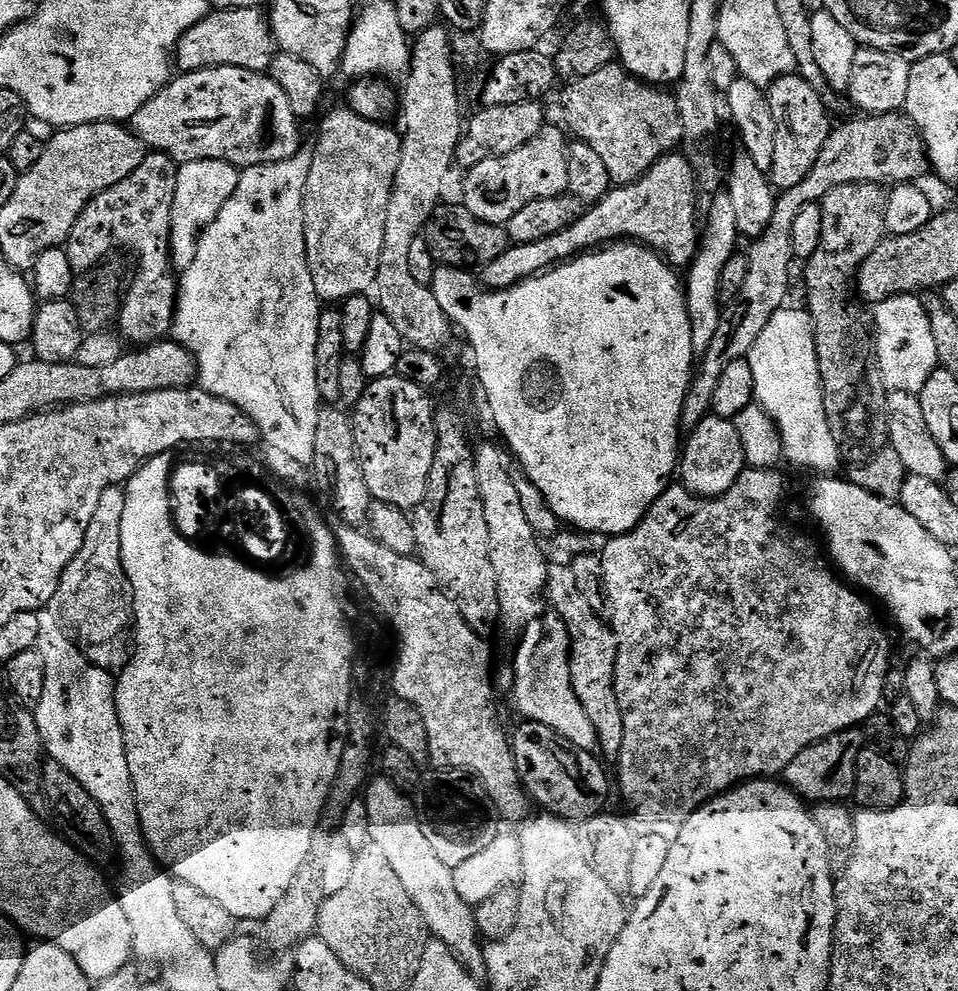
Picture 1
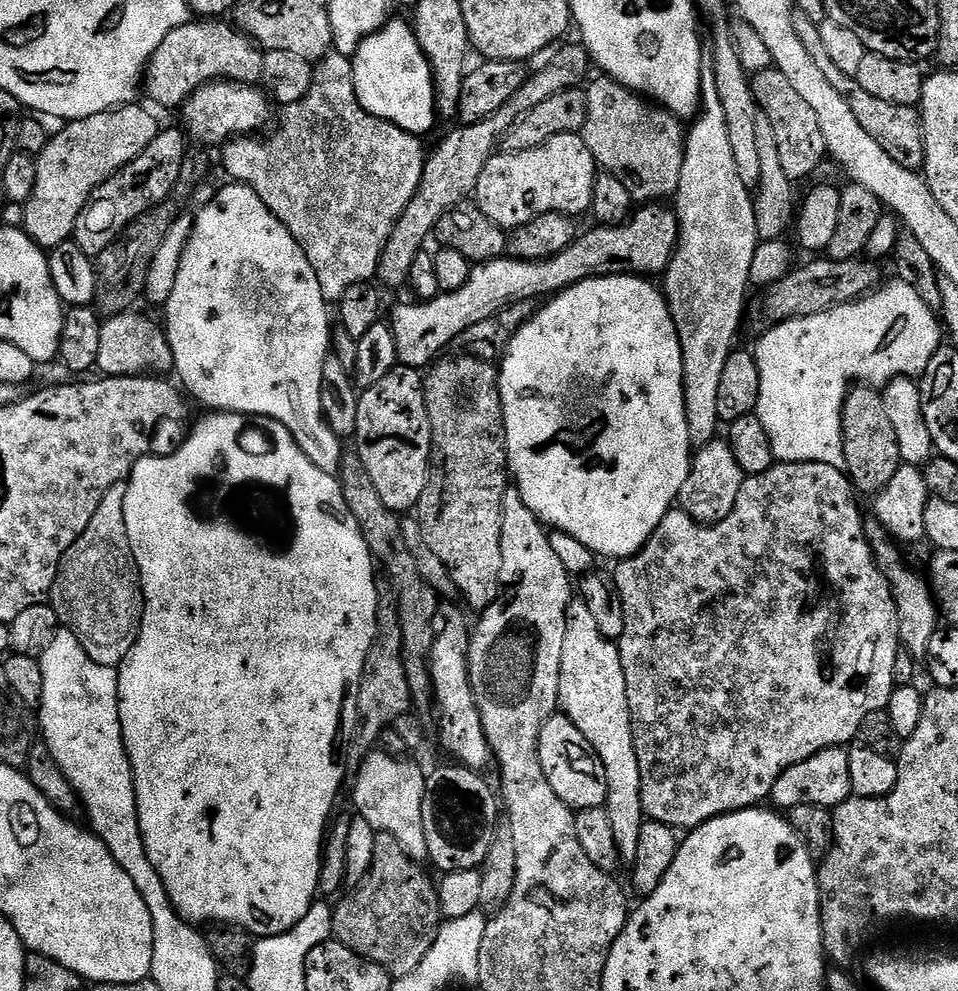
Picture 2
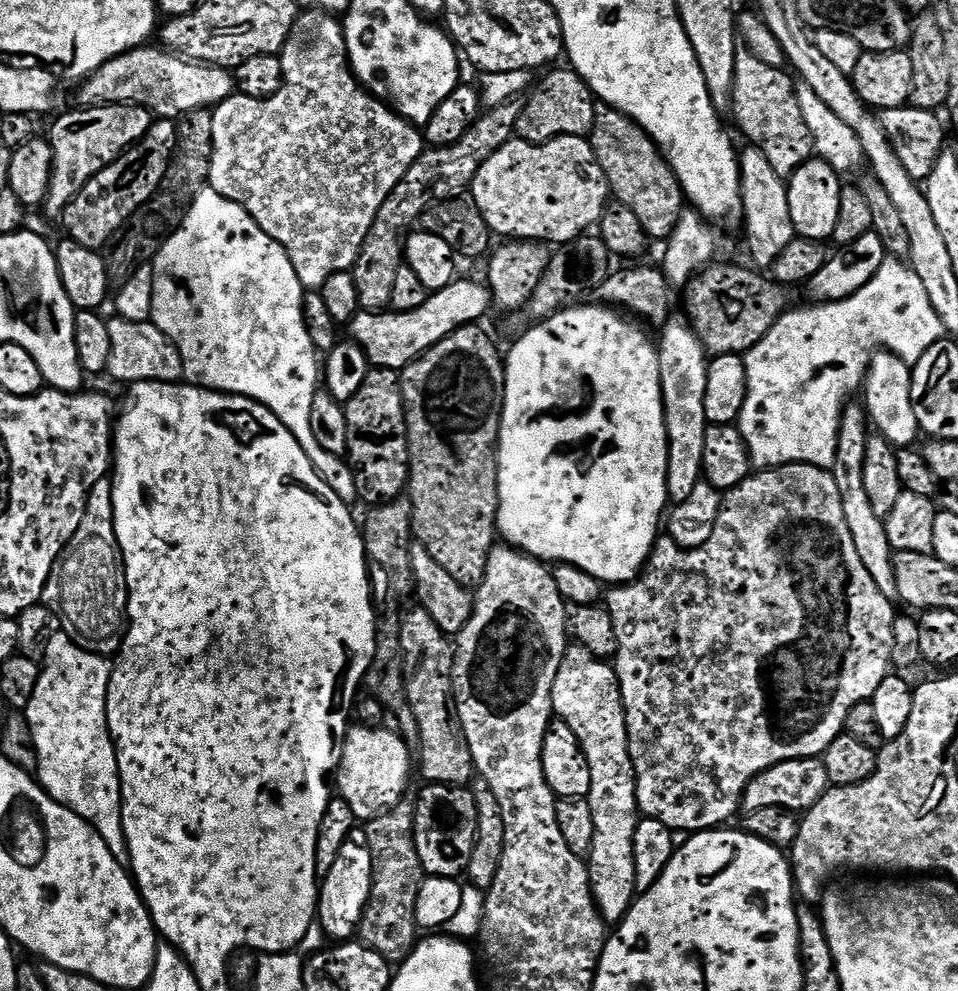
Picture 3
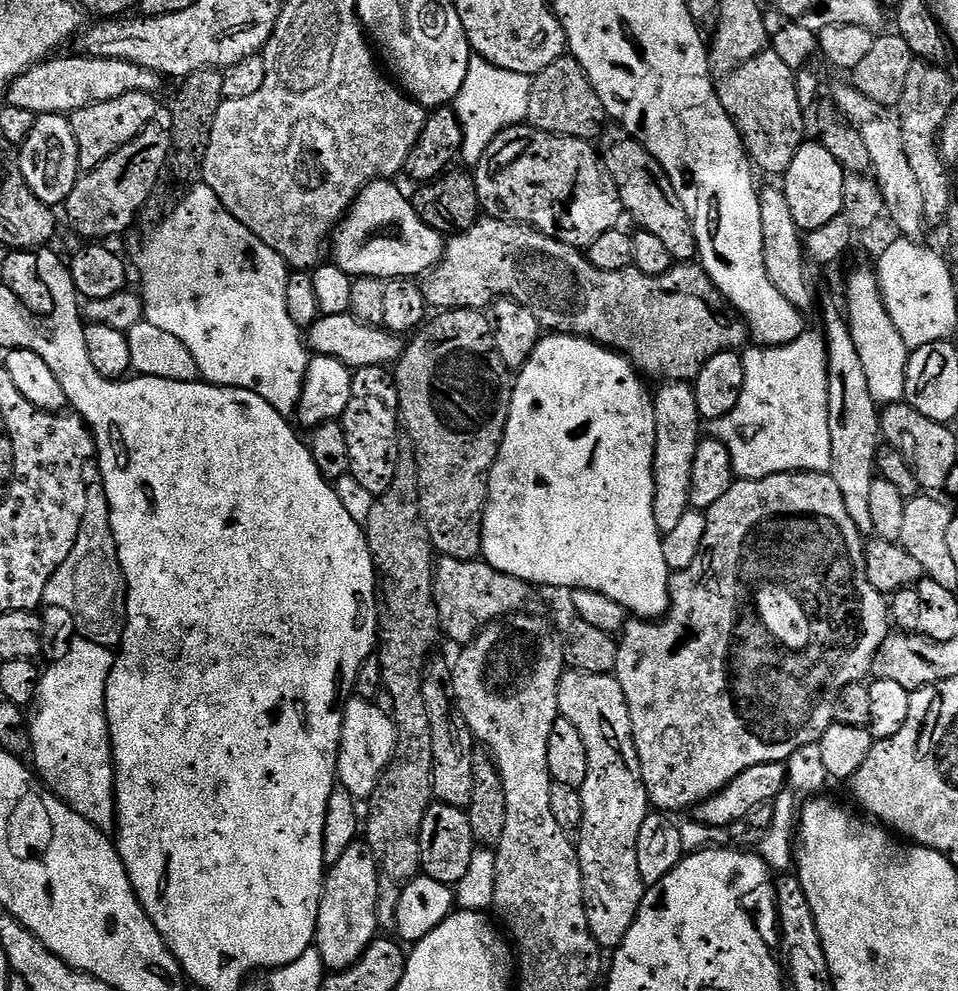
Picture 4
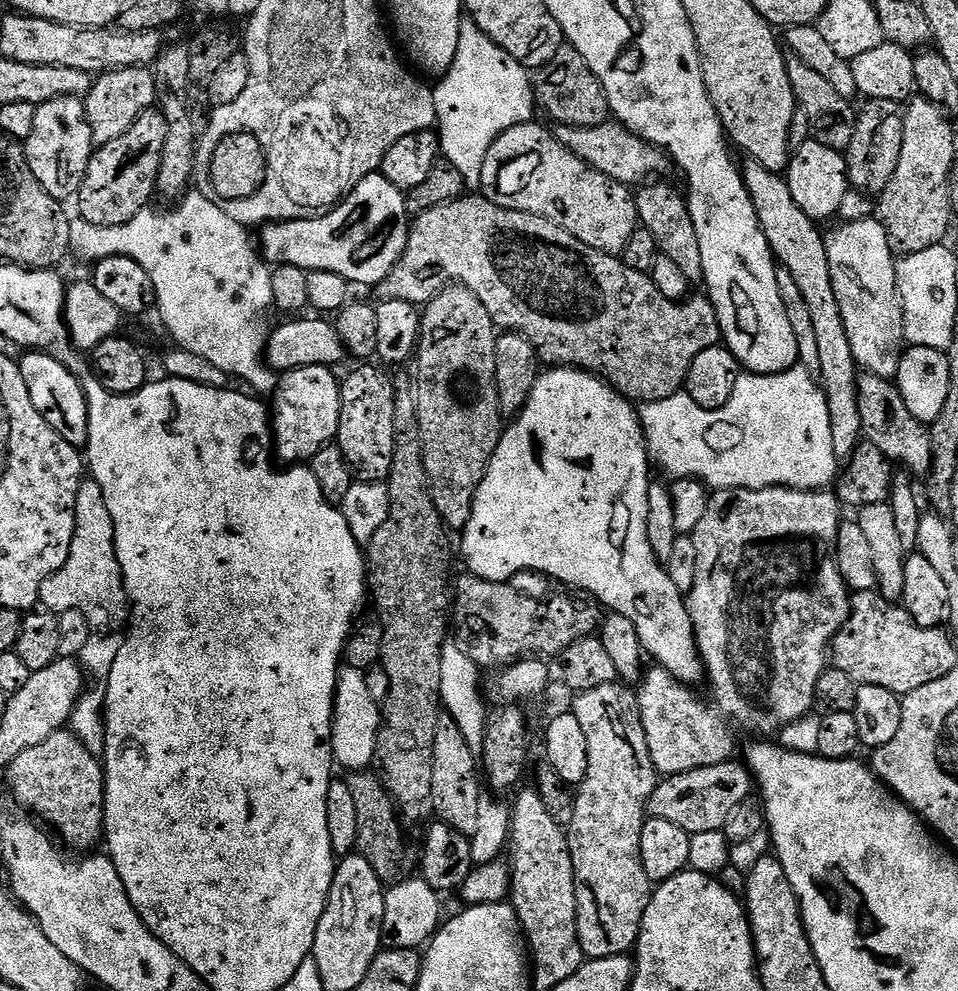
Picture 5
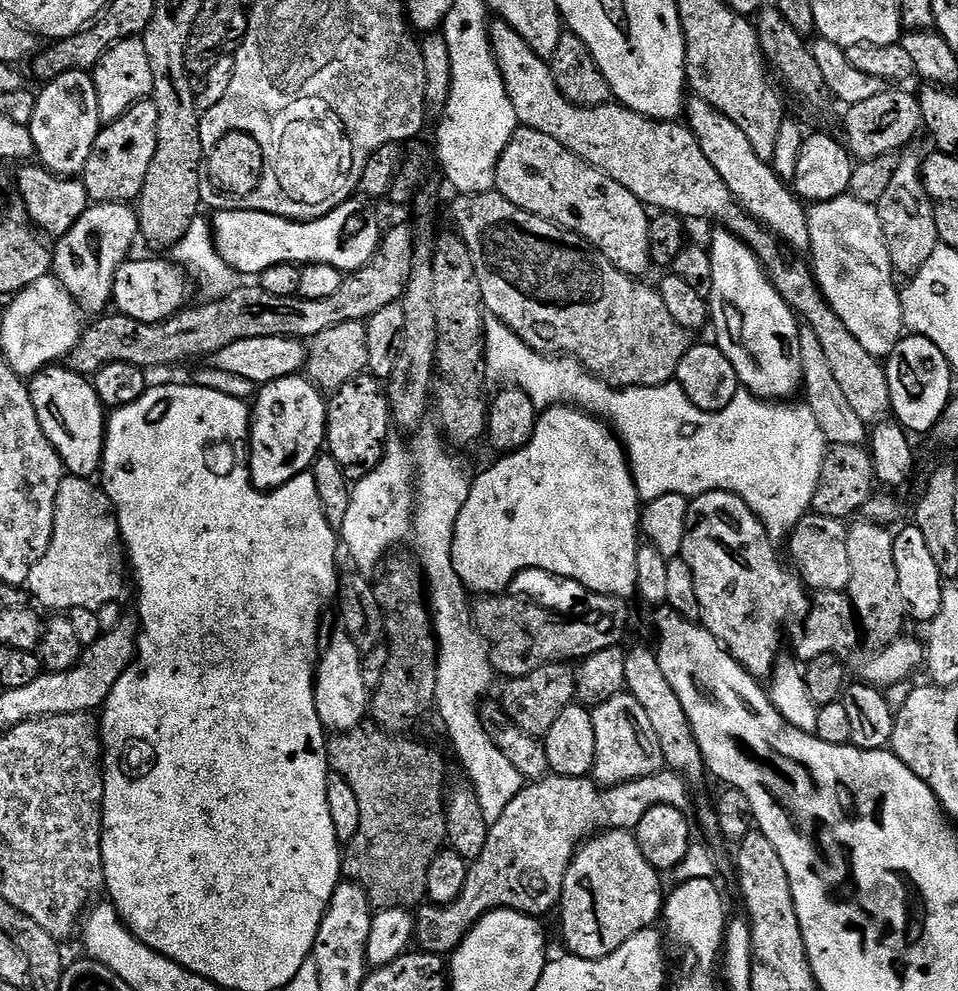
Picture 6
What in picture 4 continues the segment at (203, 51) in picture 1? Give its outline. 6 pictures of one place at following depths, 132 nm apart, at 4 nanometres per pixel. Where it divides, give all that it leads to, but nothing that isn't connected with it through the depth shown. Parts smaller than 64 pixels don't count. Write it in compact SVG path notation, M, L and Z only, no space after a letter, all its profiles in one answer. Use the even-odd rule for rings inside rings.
M87 54L57 55L49 58L43 64L33 64L8 87L6 100L8 104L18 106L18 110L30 110L36 116L62 116L82 110L86 106L94 106L98 102L110 102L122 94L131 92L159 93L161 77L146 70L142 66L134 66L134 62L126 62L118 58L94 58Z

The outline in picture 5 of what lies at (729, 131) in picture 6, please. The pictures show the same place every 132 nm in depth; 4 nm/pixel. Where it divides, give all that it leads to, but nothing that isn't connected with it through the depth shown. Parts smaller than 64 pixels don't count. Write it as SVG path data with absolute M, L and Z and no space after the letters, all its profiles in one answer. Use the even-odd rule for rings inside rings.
M755 162L745 163L742 168L744 185L748 188L748 197L754 202L754 210L758 214L760 229L766 234L766 242L772 250L779 267L790 270L790 278L802 293L806 307L810 310L810 319L814 325L814 339L818 342L818 383L824 393L830 410L830 434L834 438L834 454L837 458L847 458L861 443L860 407L858 406L858 365L850 350L850 338L846 334L846 322L842 318L842 306L838 306L838 298L834 294L834 282L830 278L830 262L826 258L825 233L819 232L817 221L811 220L794 202L794 194L790 194L790 186L783 175L766 170Z

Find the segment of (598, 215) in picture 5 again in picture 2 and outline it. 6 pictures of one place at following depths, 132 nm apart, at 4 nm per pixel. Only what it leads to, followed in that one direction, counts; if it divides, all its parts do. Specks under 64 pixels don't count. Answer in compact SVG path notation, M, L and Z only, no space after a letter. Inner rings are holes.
M563 132L530 150L491 156L478 174L474 201L480 207L479 215L505 230L551 212L580 218L592 204L597 176L598 165L584 139L576 132Z

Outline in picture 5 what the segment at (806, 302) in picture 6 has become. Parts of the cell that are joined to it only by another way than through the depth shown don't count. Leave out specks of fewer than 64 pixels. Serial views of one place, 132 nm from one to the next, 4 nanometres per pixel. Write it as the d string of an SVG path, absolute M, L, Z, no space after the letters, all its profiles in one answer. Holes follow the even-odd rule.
M609 122L593 128L566 128L555 129L554 135L562 146L566 146L582 162L586 162L594 170L606 174L619 184L640 186L651 181L664 167L669 167L670 161L653 144L647 144L642 138L635 136L629 128L619 122ZM864 372L857 379L856 386L863 439L869 444L878 446L878 450L882 450L882 454L886 454L888 459L897 465L905 464L909 468L905 468L909 473L931 473L934 463L932 433L926 427L925 421L914 418L914 414L910 414L895 383L891 379L875 376L873 372Z

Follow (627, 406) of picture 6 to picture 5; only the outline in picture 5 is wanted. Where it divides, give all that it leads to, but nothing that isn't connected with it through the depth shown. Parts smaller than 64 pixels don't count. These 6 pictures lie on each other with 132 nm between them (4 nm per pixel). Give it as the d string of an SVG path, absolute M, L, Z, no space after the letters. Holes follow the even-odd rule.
M803 366L777 376L737 376L726 406L712 412L699 408L687 391L681 390L662 402L643 405L639 413L649 457L676 480L691 478L712 490L824 490L838 476L828 403L813 373Z

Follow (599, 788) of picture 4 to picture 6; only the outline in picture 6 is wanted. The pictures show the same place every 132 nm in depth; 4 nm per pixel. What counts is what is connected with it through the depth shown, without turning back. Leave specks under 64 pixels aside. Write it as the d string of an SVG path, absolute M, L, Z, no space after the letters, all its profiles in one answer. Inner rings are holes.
M621 694L610 698L610 702L602 702L597 708L591 709L591 714L596 743L594 776L601 785L625 784L631 780L653 776L665 767L662 746L658 746L658 734L654 734L654 726L650 723L650 717L646 715L646 710L642 710L642 706L638 706L633 696ZM608 830L585 840L566 870L558 905L565 949L578 958L601 960L634 934L653 927L661 919L666 899L660 880L661 873L646 862L631 831ZM580 904L588 905L580 912Z

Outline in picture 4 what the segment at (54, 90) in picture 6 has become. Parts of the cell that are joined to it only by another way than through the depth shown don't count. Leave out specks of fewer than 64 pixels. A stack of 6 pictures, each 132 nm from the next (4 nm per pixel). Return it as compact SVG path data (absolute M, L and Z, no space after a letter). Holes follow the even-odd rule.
M67 115L37 116L34 130L30 130L30 138L26 138L26 142L19 145L18 151L22 178L26 178L33 194L43 204L63 205L82 175L78 158L78 142L74 138L71 119Z

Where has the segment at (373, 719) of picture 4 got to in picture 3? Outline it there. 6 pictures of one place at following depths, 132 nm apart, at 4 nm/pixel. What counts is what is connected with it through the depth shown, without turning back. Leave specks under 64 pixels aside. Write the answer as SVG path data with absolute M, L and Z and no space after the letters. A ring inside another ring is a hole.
M352 726L344 739L340 767L334 773L334 788L339 799L354 810L357 821L367 822L381 816L405 799L408 775L414 772L414 756L399 731L391 732L390 728Z

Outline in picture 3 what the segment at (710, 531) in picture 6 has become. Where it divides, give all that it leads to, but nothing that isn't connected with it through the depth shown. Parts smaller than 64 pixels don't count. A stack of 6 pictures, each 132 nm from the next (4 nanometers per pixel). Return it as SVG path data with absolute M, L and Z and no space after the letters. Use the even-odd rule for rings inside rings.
M783 464L777 468L769 468L757 471L755 474L749 474L741 484L734 486L729 492L723 493L718 522L714 526L714 534L710 534L710 542L706 542L697 548L683 548L678 546L678 542L674 542L671 536L661 535L657 539L656 545L653 546L652 553L648 555L648 562L644 565L643 573L631 580L629 584L609 587L606 592L606 600L607 596L606 607L614 622L614 634L618 638L614 667L620 683L620 693L626 714L628 749L630 750L632 765L636 771L636 806L647 819L662 822L676 834L680 834L680 832L684 832L683 834L707 832L727 825L724 823L736 811L738 813L741 811L744 791L748 783L758 774L770 770L770 766L778 766L787 760L810 760L823 757L825 750L830 746L830 742L834 742L834 738L838 738L845 731L844 723L850 714L850 710L854 710L854 706L871 701L874 690L878 690L878 686L882 686L882 682L890 674L888 663L892 660L892 627L896 624L896 616L892 613L893 601L886 594L882 594L882 590L878 590L874 578L870 578L870 570L866 570L866 566L862 566L862 558L858 558L858 550L854 547L854 538L850 535L850 526L846 526L846 514L842 511L842 494L838 494L838 482L829 469L819 468L813 464Z

